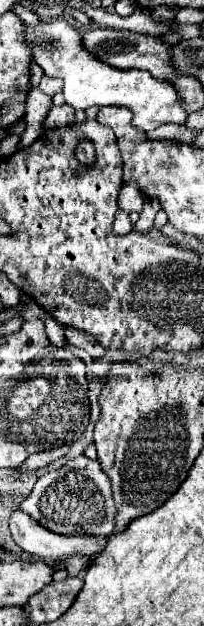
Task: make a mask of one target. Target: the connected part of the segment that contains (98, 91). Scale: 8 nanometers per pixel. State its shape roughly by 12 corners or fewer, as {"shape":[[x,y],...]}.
{"shape":[[64,20],[26,30],[66,104],[126,106],[152,132],[186,122],[176,86],[88,54]]}

